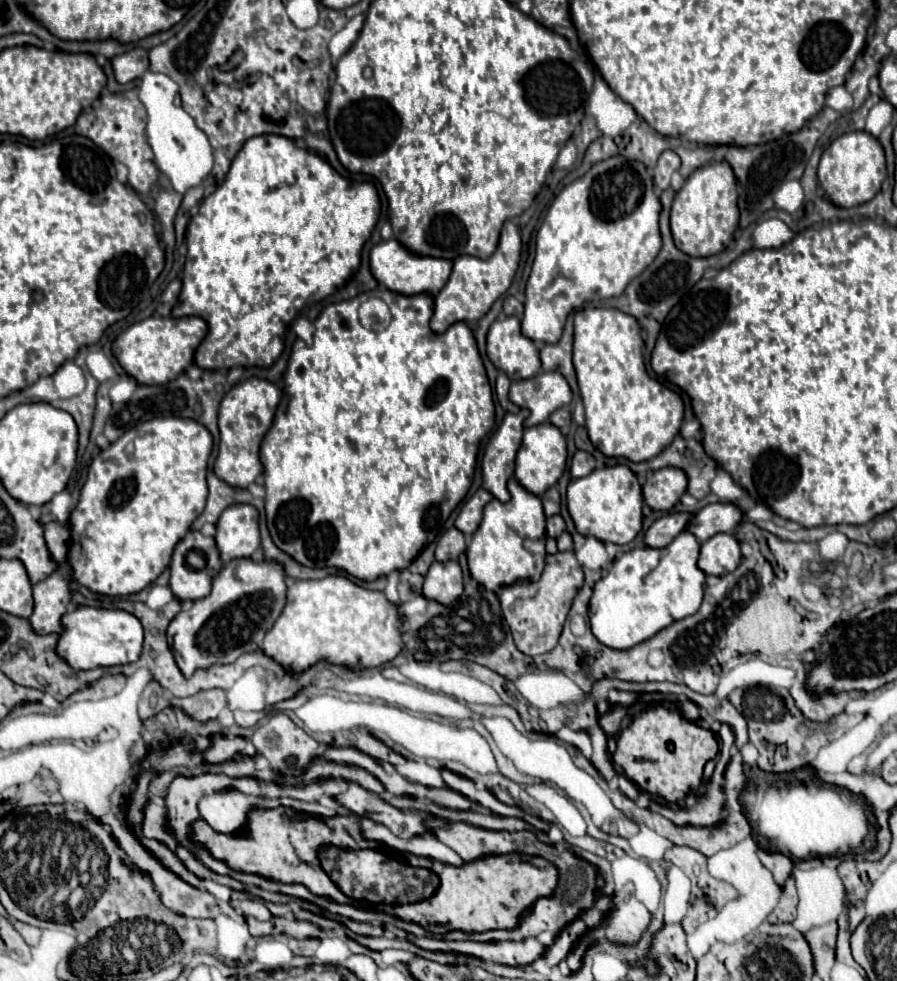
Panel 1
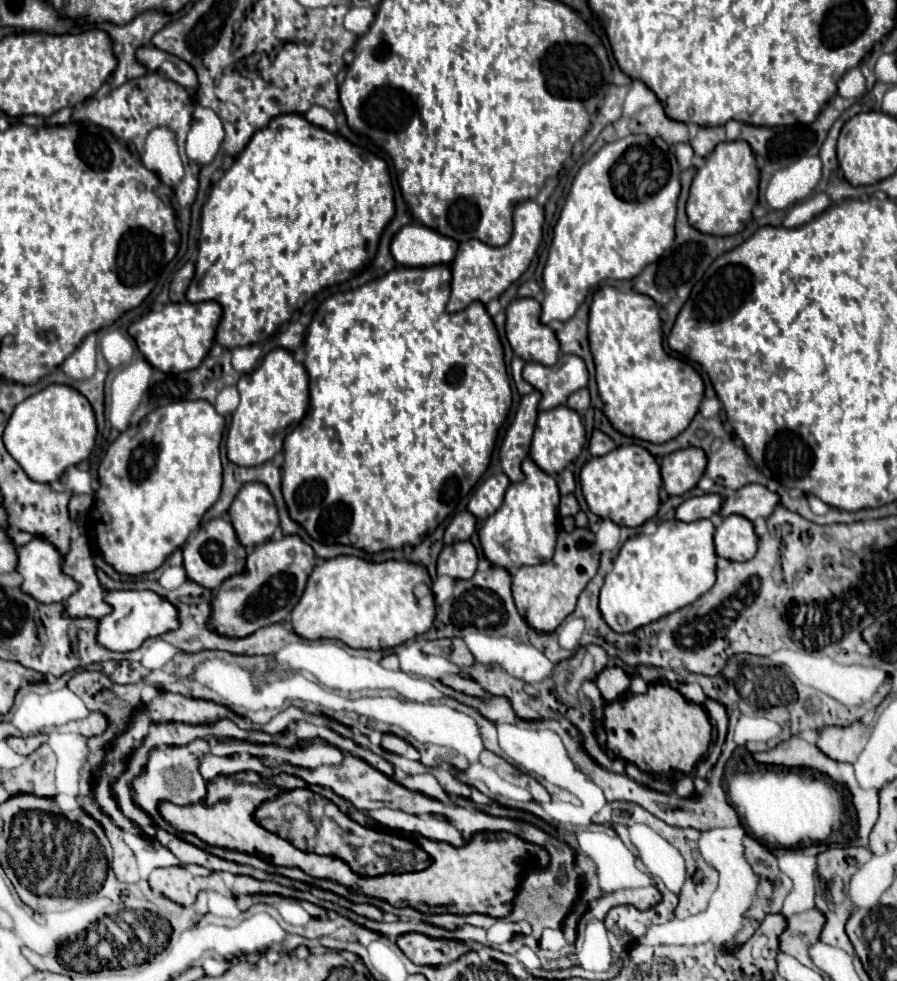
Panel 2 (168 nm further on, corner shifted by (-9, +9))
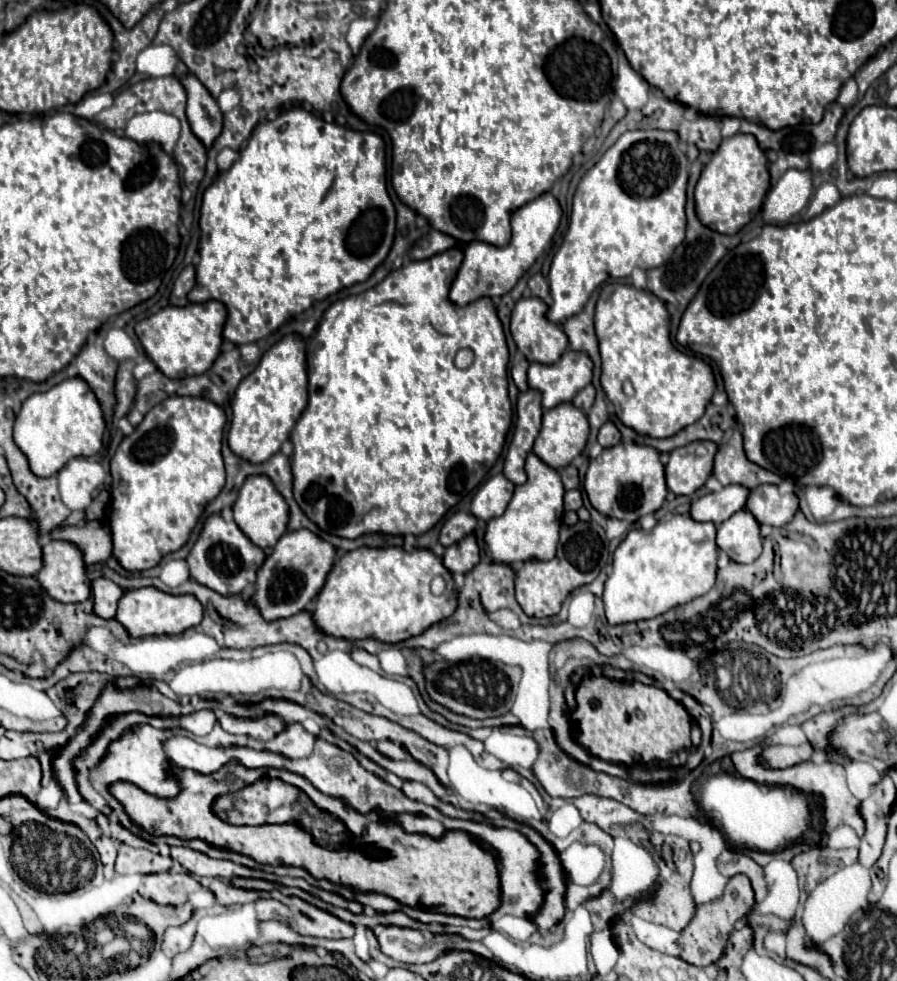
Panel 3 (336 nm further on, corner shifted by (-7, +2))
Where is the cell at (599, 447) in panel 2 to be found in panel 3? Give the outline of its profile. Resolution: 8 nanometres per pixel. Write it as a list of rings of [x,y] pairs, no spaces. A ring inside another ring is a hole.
[[[605,423],[605,425],[599,429],[597,441],[599,441],[599,445],[601,445],[603,449],[617,445],[619,439],[621,439],[621,435],[619,435],[619,431],[617,431],[617,427],[615,427],[613,423]]]

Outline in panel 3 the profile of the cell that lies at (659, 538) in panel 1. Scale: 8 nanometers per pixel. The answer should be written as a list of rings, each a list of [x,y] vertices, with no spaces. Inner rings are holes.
[[[723,487],[719,493],[709,493],[691,503],[691,519],[695,521],[713,521],[715,525],[729,519],[733,513],[743,509],[747,501],[747,487]]]

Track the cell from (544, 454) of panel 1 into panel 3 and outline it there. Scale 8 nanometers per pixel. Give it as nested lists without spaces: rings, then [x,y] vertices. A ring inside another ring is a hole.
[[[561,403],[543,413],[543,427],[535,439],[533,453],[553,469],[567,467],[585,449],[589,423],[583,411]]]

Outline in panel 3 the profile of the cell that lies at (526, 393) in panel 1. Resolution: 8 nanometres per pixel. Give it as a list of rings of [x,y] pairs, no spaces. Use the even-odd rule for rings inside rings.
[[[565,351],[553,365],[531,363],[527,371],[529,387],[541,391],[543,409],[553,409],[571,401],[583,387],[591,383],[593,363],[583,353]]]

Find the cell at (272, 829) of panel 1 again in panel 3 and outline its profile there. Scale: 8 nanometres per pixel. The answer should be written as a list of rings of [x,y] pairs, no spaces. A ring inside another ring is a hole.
[[[231,761],[223,765],[219,771],[211,775],[201,775],[191,769],[173,767],[173,773],[179,775],[183,791],[175,799],[161,799],[155,795],[147,795],[139,791],[139,787],[131,783],[115,783],[111,785],[111,793],[117,801],[123,803],[127,815],[143,827],[149,835],[173,835],[179,839],[203,839],[209,845],[229,849],[241,855],[249,855],[257,863],[267,865],[291,865],[307,869],[315,879],[327,879],[335,885],[353,887],[361,893],[381,893],[409,907],[425,907],[425,909],[443,909],[441,913],[451,913],[460,917],[483,919],[495,913],[501,905],[501,883],[499,883],[499,867],[497,853],[491,847],[485,847],[481,841],[473,839],[465,831],[449,831],[443,839],[431,839],[427,835],[411,835],[403,833],[397,823],[381,821],[377,811],[369,815],[357,813],[353,807],[343,803],[341,799],[331,799],[317,791],[307,779],[301,775],[281,771],[281,769],[247,769],[239,763]],[[261,777],[279,777],[285,783],[291,783],[305,791],[321,809],[333,811],[345,827],[353,833],[355,843],[345,847],[345,851],[325,851],[311,843],[307,833],[293,833],[293,825],[279,827],[235,827],[221,821],[211,805],[217,797],[239,791]],[[369,843],[375,847],[383,847],[387,851],[385,859],[363,859],[363,853],[357,849],[359,845]]]

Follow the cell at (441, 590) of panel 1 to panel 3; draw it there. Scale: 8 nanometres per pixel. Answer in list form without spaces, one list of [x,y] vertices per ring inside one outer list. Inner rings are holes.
[[[467,535],[467,539],[461,539],[445,549],[443,553],[443,565],[455,575],[455,573],[469,573],[479,563],[479,547],[473,535]]]

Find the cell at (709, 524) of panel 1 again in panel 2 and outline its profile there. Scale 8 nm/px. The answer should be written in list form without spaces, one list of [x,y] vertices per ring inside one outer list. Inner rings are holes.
[[[747,484],[739,488],[737,492],[729,492],[723,506],[721,506],[721,516],[729,514],[741,514],[749,520],[757,518],[769,518],[779,504],[779,494],[771,492],[763,484]]]

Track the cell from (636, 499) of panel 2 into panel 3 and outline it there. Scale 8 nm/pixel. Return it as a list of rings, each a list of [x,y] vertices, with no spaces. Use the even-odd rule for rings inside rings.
[[[619,443],[615,447],[603,449],[603,453],[589,463],[583,487],[589,503],[601,515],[623,519],[629,523],[655,513],[667,497],[665,471],[659,461],[659,453],[653,447],[635,443]]]

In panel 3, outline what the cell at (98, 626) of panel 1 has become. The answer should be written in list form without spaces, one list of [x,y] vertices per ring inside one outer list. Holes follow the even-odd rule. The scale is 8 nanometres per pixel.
[[[143,587],[125,591],[119,599],[119,609],[115,619],[127,629],[127,633],[135,639],[151,637],[151,635],[181,635],[187,629],[201,623],[203,613],[199,601],[193,595],[169,595],[155,587]]]

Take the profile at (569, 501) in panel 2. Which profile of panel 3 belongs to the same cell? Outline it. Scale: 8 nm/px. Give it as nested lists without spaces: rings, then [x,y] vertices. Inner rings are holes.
[[[577,489],[573,491],[567,491],[565,493],[565,511],[577,511],[583,507],[583,501],[581,501],[581,493]]]

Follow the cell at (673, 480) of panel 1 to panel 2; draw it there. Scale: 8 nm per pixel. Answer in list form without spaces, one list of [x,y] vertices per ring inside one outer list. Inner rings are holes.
[[[683,448],[663,456],[661,476],[663,488],[671,496],[689,492],[705,472],[705,452],[701,448]]]

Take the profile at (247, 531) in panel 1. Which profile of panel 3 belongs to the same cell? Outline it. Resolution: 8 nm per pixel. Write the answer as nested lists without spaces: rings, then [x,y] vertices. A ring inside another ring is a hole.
[[[251,475],[245,479],[245,483],[239,489],[239,497],[233,505],[233,517],[237,527],[259,547],[267,549],[273,547],[279,537],[287,531],[287,519],[289,519],[289,507],[285,499],[277,493],[273,483],[265,475]]]

